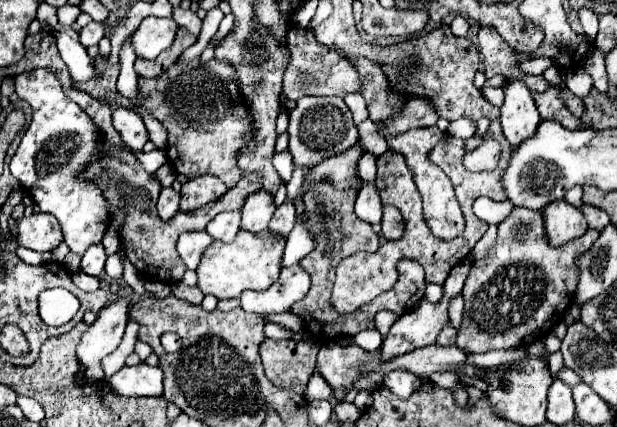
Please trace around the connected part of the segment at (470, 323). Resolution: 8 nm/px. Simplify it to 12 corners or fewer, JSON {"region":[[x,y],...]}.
{"region":[[513,208],[463,288],[457,346],[511,350],[573,302],[575,256],[543,214]]}

